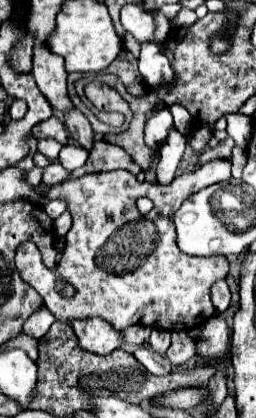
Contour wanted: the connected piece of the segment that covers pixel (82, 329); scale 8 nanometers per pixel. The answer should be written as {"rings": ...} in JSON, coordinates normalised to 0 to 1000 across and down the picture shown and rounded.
{"rings":[[[270,763],[316,835],[379,844],[379,849],[410,849],[434,844],[441,835],[457,835],[465,825],[480,825],[473,816],[473,797],[441,792],[441,782],[402,768],[402,763]]]}

